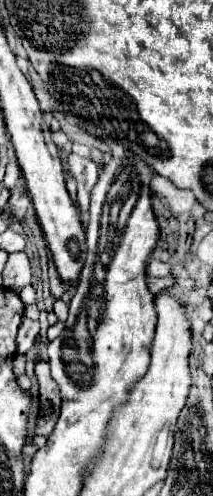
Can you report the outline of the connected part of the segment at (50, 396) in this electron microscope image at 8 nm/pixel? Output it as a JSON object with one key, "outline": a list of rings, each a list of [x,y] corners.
{"outline":[[[36,363],[36,379],[40,383],[40,415],[36,423],[36,435],[50,435],[60,413],[60,391],[50,377],[48,363]]]}

